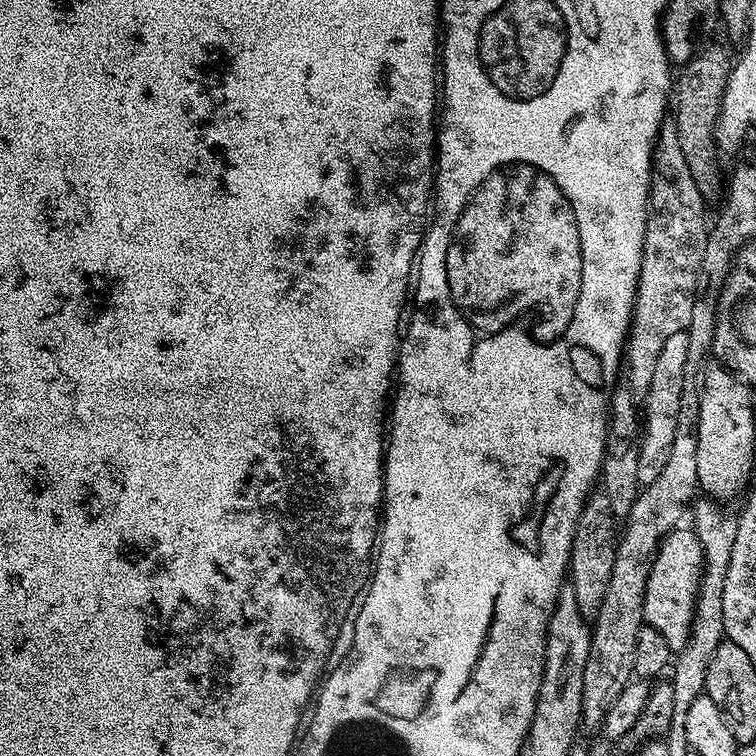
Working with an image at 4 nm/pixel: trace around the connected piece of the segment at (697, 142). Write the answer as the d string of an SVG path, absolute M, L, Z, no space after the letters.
M712 44L701 47L689 64L679 69L674 80L674 119L678 130L678 146L686 154L690 174L698 182L698 190L706 198L712 198L720 184L720 164L716 150L716 123L722 110L722 94L726 94L726 82L732 73L734 60L724 48Z

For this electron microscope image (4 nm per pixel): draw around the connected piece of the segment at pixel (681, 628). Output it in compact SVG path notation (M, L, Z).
M677 526L663 540L652 560L646 579L644 623L658 630L666 638L666 646L679 654L692 637L692 617L696 614L696 595L700 589L700 575L704 572L704 550L695 531Z

